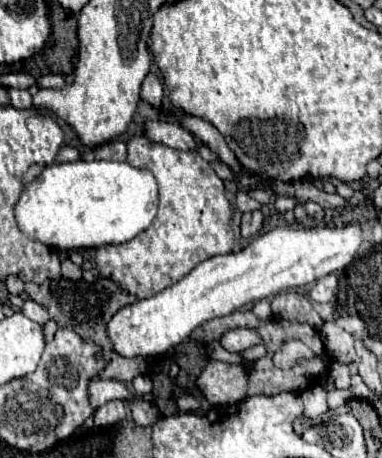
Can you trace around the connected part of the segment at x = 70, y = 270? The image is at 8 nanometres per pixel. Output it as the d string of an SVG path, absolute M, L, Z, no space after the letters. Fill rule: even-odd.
M62 261L62 277L70 281L78 281L82 277L82 269L72 261Z

